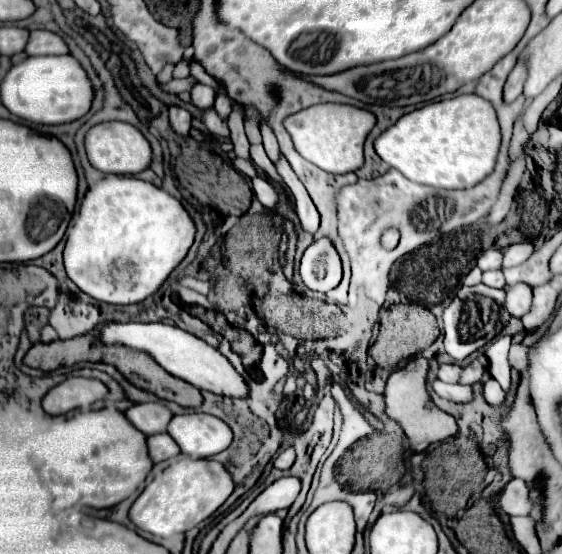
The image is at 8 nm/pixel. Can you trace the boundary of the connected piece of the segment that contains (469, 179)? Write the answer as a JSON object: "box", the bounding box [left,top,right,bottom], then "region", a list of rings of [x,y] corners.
{"box":[375,94,501,188],"region":[[[475,94],[457,96],[417,108],[397,120],[375,140],[375,152],[405,178],[433,188],[471,188],[493,172],[501,144],[493,106]]]}

